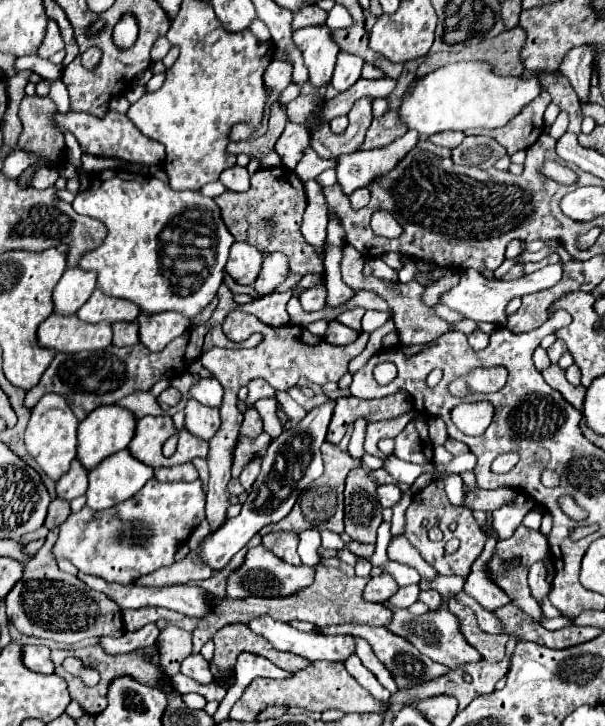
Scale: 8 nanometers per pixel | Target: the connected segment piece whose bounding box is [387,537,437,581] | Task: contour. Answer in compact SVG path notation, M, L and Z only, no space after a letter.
M395 537L395 539L389 543L387 555L389 555L391 561L397 561L397 563L403 563L403 565L409 565L409 567L417 569L419 575L421 575L421 579L431 581L433 577L437 577L437 571L433 571L433 567L429 567L429 565L421 559L419 551L415 551L405 537Z

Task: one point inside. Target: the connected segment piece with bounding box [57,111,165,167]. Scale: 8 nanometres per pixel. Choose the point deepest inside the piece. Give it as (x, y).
(114, 136)

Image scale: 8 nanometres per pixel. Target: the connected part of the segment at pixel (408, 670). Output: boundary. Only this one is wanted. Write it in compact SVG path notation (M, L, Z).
M347 623L347 625L329 625L329 627L317 627L319 633L323 635L353 635L353 637L361 637L365 639L371 649L375 651L375 655L379 657L379 661L391 671L393 679L397 681L397 687L399 689L405 689L405 687L411 687L415 683L423 683L423 681L429 681L429 679L435 679L435 677L441 677L449 671L449 667L445 665L439 665L435 661L431 661L429 657L421 655L409 641L401 639L399 635L393 635L389 629L385 627L373 627L373 625L357 625L357 623Z

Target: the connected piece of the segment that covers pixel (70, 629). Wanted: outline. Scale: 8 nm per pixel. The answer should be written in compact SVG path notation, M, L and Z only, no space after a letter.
M51 529L45 545L25 565L25 575L13 591L5 597L9 621L23 633L41 639L53 639L59 643L79 643L87 637L119 637L123 633L121 609L105 593L89 589L75 575L59 571L53 559L53 545L59 529Z

